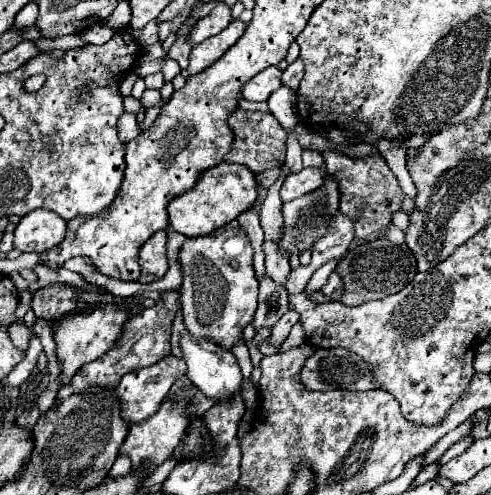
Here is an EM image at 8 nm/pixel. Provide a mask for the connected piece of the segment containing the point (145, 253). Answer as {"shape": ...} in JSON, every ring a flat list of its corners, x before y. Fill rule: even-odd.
{"shape":[[158,230,142,248,140,248,140,268,142,274,138,282,150,284,160,280,168,272,168,258,166,258,166,242,168,232]]}

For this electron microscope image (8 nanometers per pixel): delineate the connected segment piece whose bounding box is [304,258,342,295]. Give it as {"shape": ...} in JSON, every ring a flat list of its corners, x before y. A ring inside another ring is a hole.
{"shape":[[342,258,330,260,318,268,318,270,314,272,311,279,309,280,304,292,309,295,315,291,320,291,322,287,327,283,329,274,334,271,336,264,338,264,341,259]]}

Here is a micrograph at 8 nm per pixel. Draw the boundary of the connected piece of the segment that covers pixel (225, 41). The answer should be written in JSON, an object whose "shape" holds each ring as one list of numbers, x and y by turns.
{"shape":[[232,20,220,34,198,44,198,48,194,48,190,54,190,64,188,64,190,76,204,72,216,60,220,60,238,42,238,38,244,34,244,28,246,24,242,20]]}

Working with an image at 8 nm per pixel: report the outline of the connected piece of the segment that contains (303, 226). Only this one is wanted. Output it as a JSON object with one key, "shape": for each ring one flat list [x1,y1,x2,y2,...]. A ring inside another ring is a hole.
{"shape":[[324,176,324,182,320,188,312,190,306,196,300,196,292,202,282,204,282,216,284,216,284,226,282,226,282,236,278,238,278,248,284,250,288,256,290,254,300,254,304,250,312,250,314,242,328,234,330,220,338,214,340,208,340,190,338,190,338,180,334,176]]}

